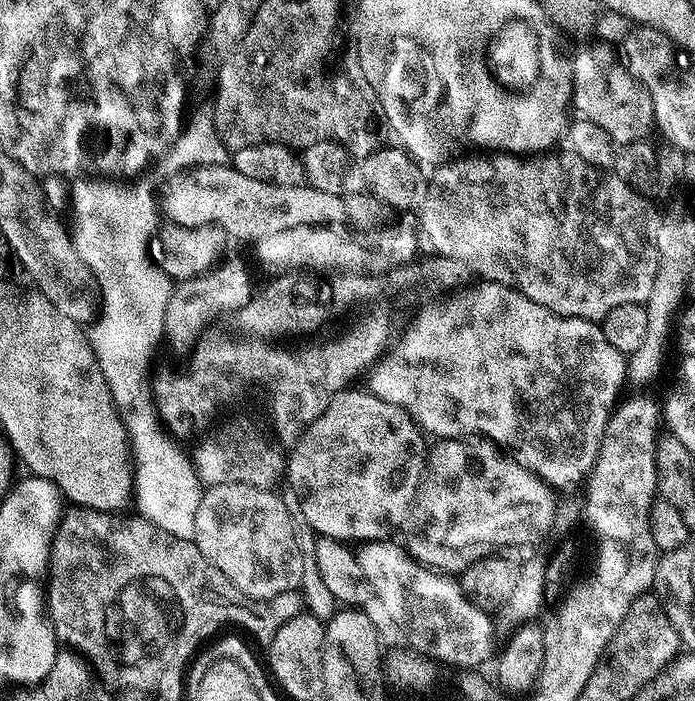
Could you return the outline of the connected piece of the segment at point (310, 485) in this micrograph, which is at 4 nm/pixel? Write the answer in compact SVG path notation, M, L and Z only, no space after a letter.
M345 390L339 392L334 399L328 403L326 408L318 414L314 423L309 425L303 433L291 445L292 453L286 456L286 480L288 476L288 484L292 487L292 496L296 499L296 504L300 507L300 516L313 528L320 538L330 540L339 540L348 542L347 540L356 540L355 542L363 542L369 540L383 540L391 537L394 529L403 520L405 513L408 512L408 506L411 503L412 497L415 495L416 485L419 483L419 478L422 474L422 448L420 452L420 439L422 433L419 428L413 424L408 417L400 412L399 409L393 407L392 404L382 402L380 398L372 395L369 391L352 392L353 390Z

